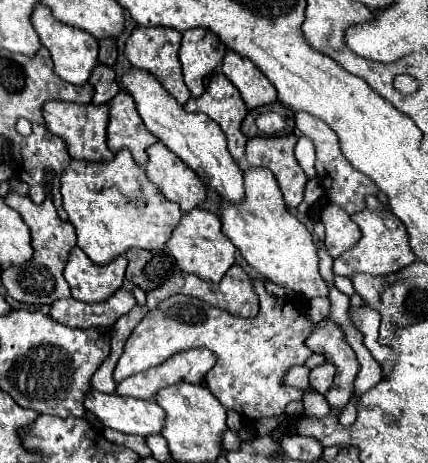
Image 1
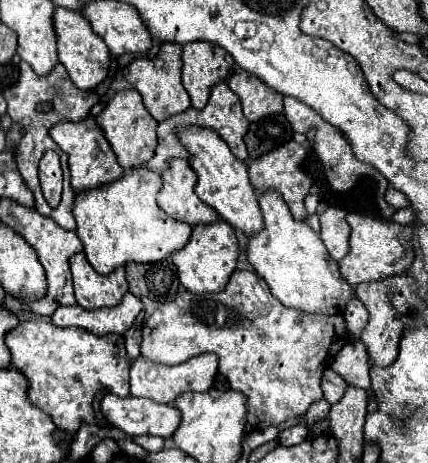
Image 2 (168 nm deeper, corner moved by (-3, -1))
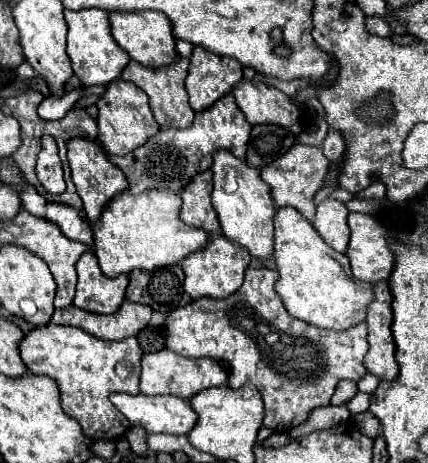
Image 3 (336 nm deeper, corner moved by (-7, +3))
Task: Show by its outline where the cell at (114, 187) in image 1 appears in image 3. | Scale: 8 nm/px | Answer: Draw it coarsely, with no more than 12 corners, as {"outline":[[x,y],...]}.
{"outline":[[167,190],[121,192],[91,222],[105,276],[203,248]]}

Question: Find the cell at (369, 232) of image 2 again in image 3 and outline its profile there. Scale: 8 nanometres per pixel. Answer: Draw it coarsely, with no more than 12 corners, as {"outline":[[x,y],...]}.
{"outline":[[351,212],[347,258],[363,282],[385,282],[395,238],[371,214]]}

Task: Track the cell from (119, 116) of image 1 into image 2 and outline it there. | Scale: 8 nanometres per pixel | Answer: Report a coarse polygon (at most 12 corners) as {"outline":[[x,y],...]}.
{"outline":[[137,90],[117,92],[95,118],[123,168],[145,164],[157,122]]}

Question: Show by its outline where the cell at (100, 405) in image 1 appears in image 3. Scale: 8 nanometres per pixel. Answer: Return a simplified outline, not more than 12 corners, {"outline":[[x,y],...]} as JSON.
{"outline":[[111,394],[133,426],[187,434],[197,422],[177,396]]}

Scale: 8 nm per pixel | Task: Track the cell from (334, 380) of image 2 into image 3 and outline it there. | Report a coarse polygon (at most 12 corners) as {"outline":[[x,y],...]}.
{"outline":[[341,380],[331,404],[341,406],[357,394],[357,382]]}

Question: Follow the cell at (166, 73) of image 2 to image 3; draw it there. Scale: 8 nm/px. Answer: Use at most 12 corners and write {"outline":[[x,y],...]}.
{"outline":[[131,60],[121,78],[149,96],[161,128],[195,116],[185,92],[189,60],[147,68]]}

